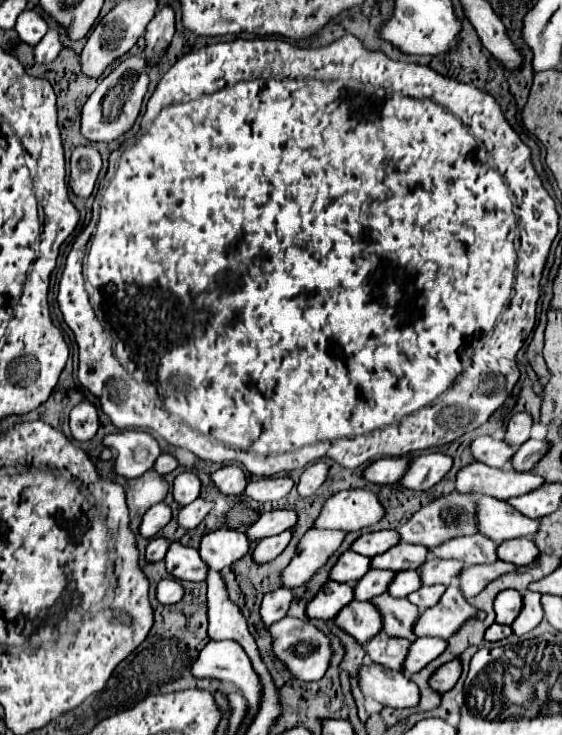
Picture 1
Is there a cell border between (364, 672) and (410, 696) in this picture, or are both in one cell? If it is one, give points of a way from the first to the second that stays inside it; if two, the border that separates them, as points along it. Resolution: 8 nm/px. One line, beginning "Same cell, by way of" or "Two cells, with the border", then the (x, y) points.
Same cell, by way of (386, 692)

